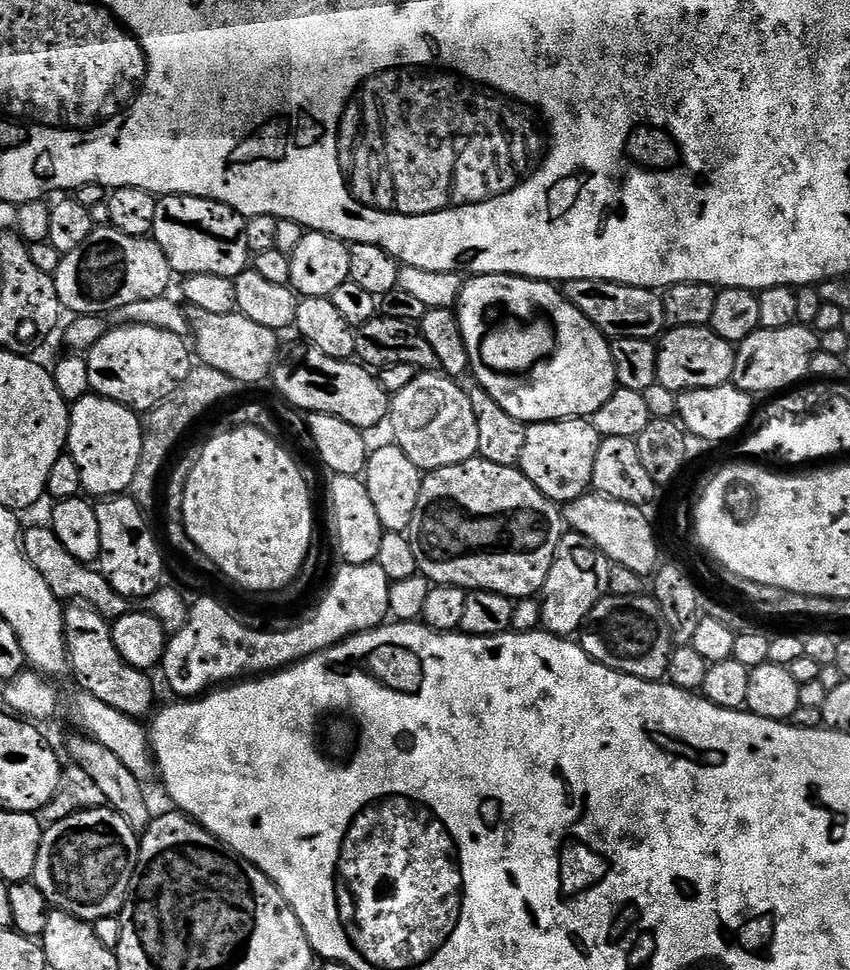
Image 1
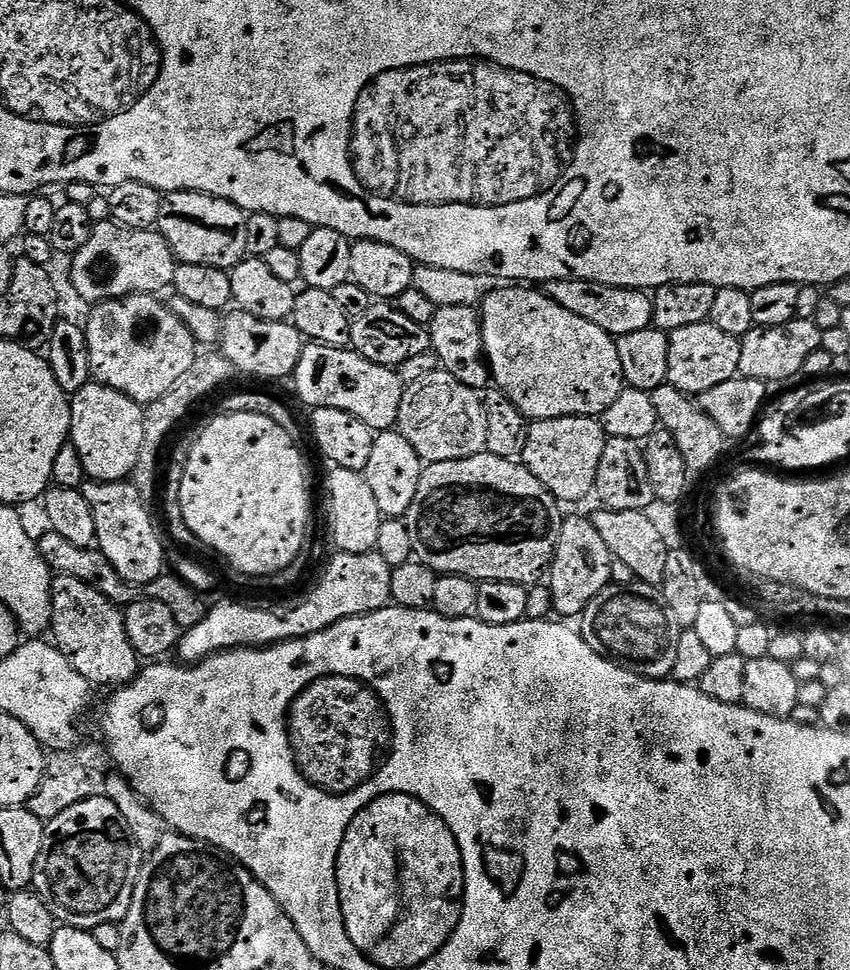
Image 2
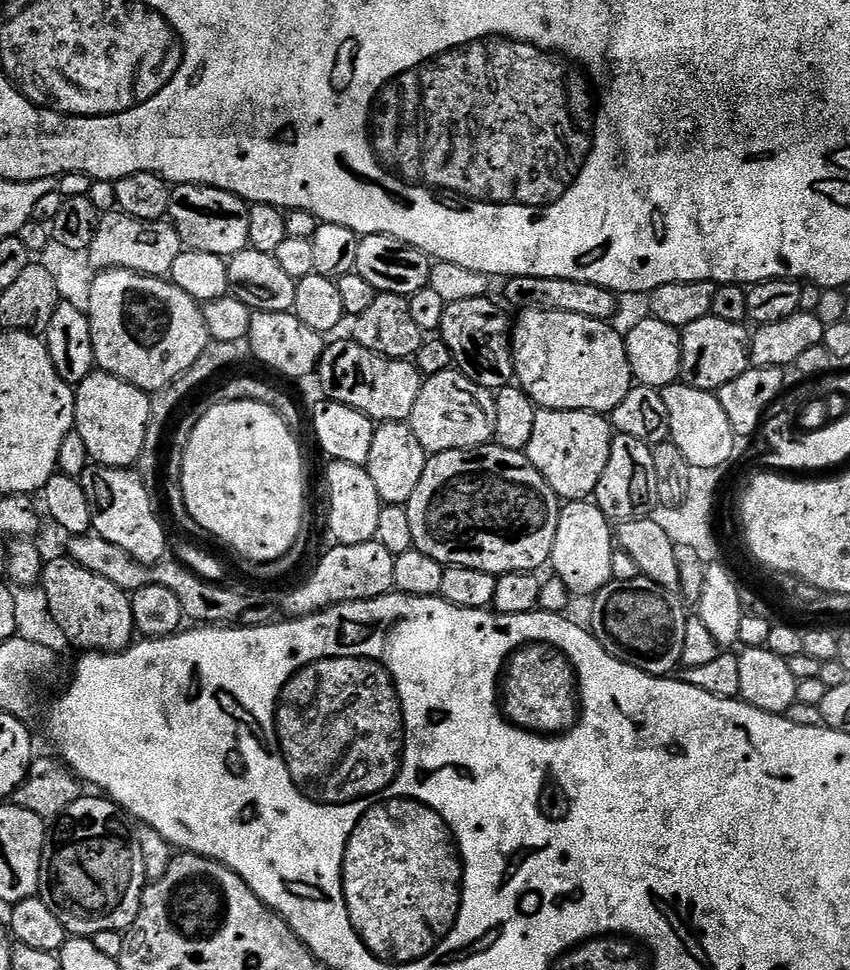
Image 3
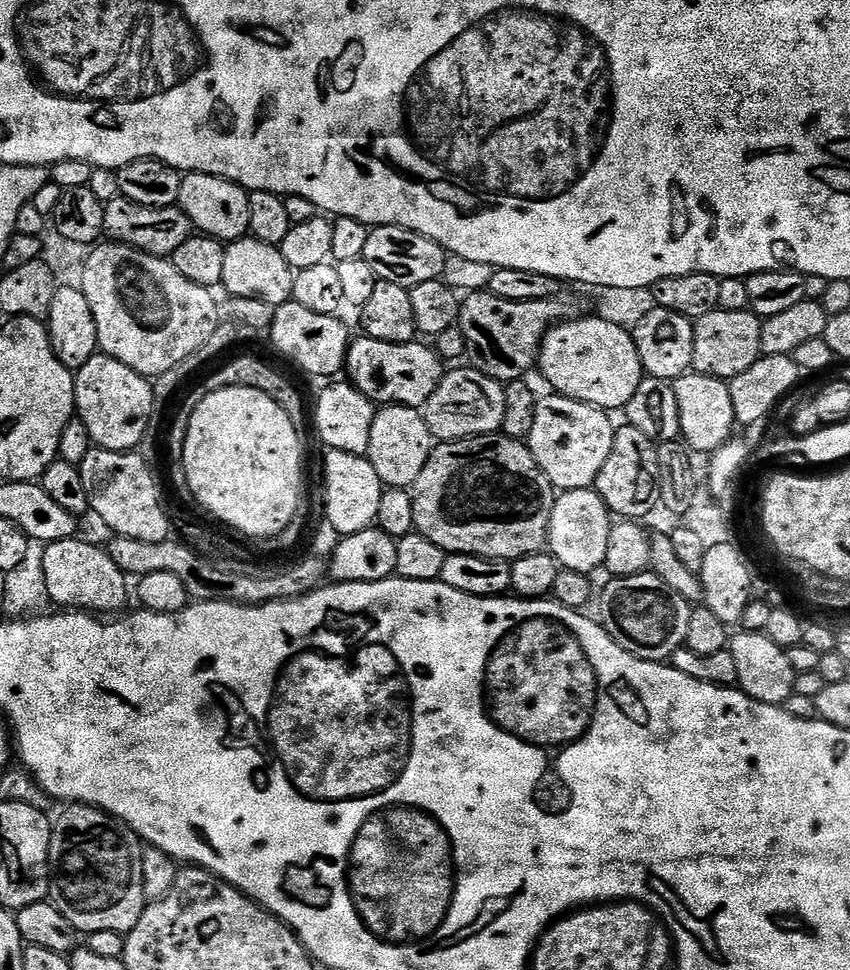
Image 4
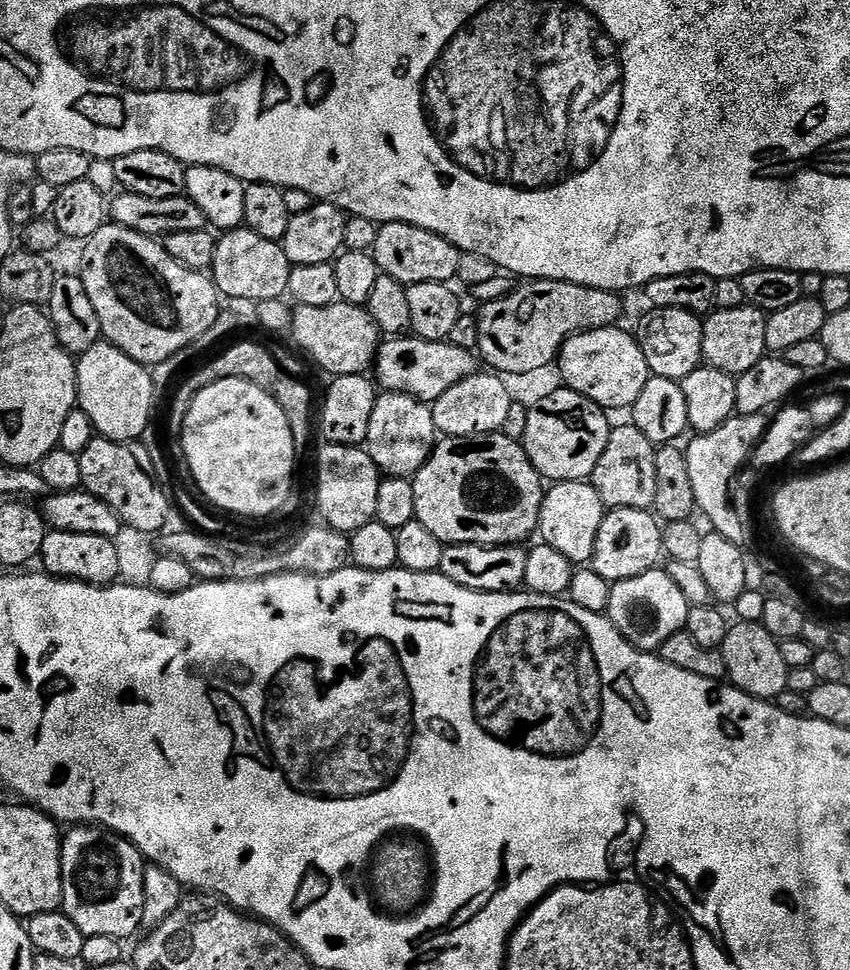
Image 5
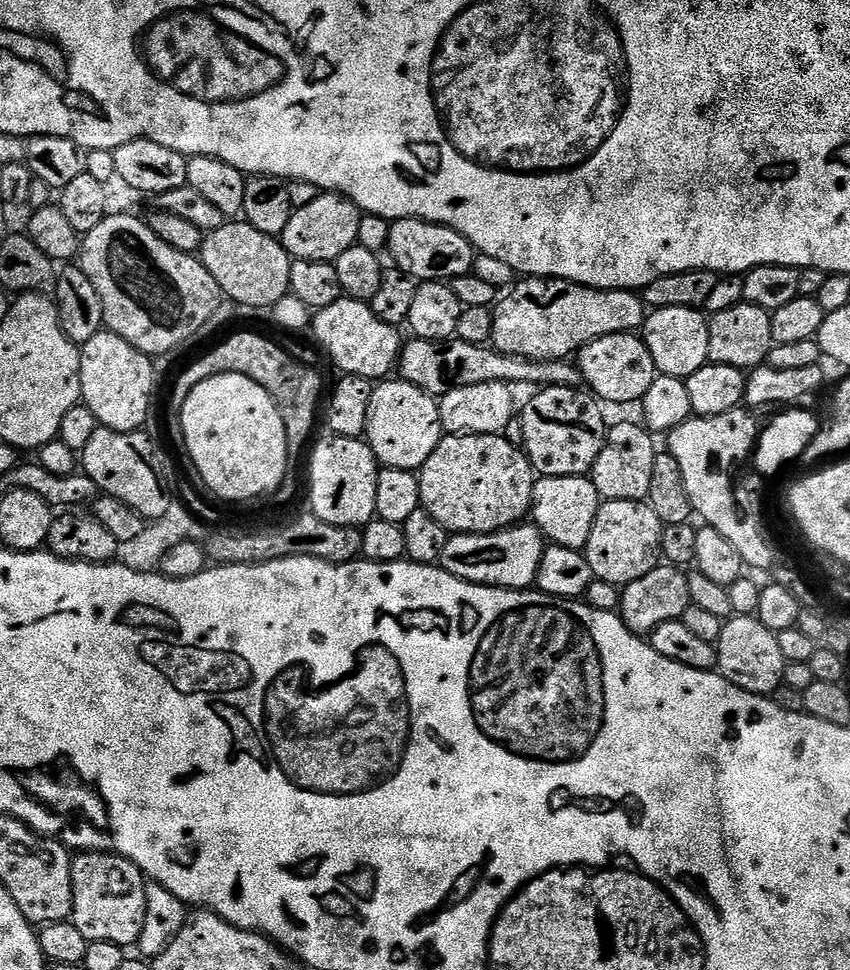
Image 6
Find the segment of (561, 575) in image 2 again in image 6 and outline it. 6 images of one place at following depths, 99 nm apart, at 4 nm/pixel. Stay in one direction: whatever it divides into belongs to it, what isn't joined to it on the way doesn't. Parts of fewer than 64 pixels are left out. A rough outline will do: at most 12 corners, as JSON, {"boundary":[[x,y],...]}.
{"boundary":[[587,475],[537,479],[545,541],[582,550],[601,503]]}

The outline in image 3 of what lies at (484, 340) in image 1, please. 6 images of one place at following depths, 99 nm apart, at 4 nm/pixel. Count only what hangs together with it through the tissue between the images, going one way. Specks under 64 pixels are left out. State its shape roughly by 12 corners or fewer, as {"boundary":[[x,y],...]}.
{"boundary":[[530,308],[516,380],[543,410],[611,414],[634,387],[623,335]]}

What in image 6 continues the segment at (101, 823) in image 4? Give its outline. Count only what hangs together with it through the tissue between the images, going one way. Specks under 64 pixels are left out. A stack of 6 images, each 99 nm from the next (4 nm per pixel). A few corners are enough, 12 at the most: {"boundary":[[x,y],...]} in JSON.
{"boundary":[[110,852],[72,861],[71,923],[135,945],[146,877]]}

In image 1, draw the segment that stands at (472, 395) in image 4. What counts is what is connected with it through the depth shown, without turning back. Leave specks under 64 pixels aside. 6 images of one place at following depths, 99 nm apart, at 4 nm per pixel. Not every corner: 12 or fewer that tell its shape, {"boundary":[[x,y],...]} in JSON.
{"boundary":[[420,372],[390,400],[396,447],[425,473],[473,459],[465,389]]}

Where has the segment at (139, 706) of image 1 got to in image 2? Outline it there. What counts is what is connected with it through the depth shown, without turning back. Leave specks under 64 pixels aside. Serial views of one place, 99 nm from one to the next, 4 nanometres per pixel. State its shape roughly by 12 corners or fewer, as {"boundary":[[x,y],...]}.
{"boundary":[[52,581],[51,643],[89,684],[142,667],[121,605],[95,584]]}

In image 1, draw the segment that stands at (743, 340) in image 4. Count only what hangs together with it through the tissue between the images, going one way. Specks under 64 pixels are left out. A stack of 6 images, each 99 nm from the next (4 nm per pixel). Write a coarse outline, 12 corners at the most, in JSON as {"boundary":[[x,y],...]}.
{"boundary":[[669,327],[657,384],[674,393],[729,383],[736,348],[711,328]]}

